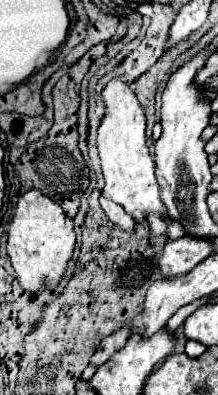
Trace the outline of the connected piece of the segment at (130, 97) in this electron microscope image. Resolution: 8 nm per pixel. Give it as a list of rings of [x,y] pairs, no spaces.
[[[112,80],[102,90],[102,100],[106,104],[106,114],[98,128],[98,150],[102,174],[106,180],[102,194],[108,200],[120,204],[136,220],[146,220],[148,214],[158,214],[160,218],[166,218],[166,206],[160,200],[158,184],[154,178],[156,164],[148,150],[146,118],[140,102],[136,100],[136,94],[132,92],[132,88],[128,88],[126,82]]]

